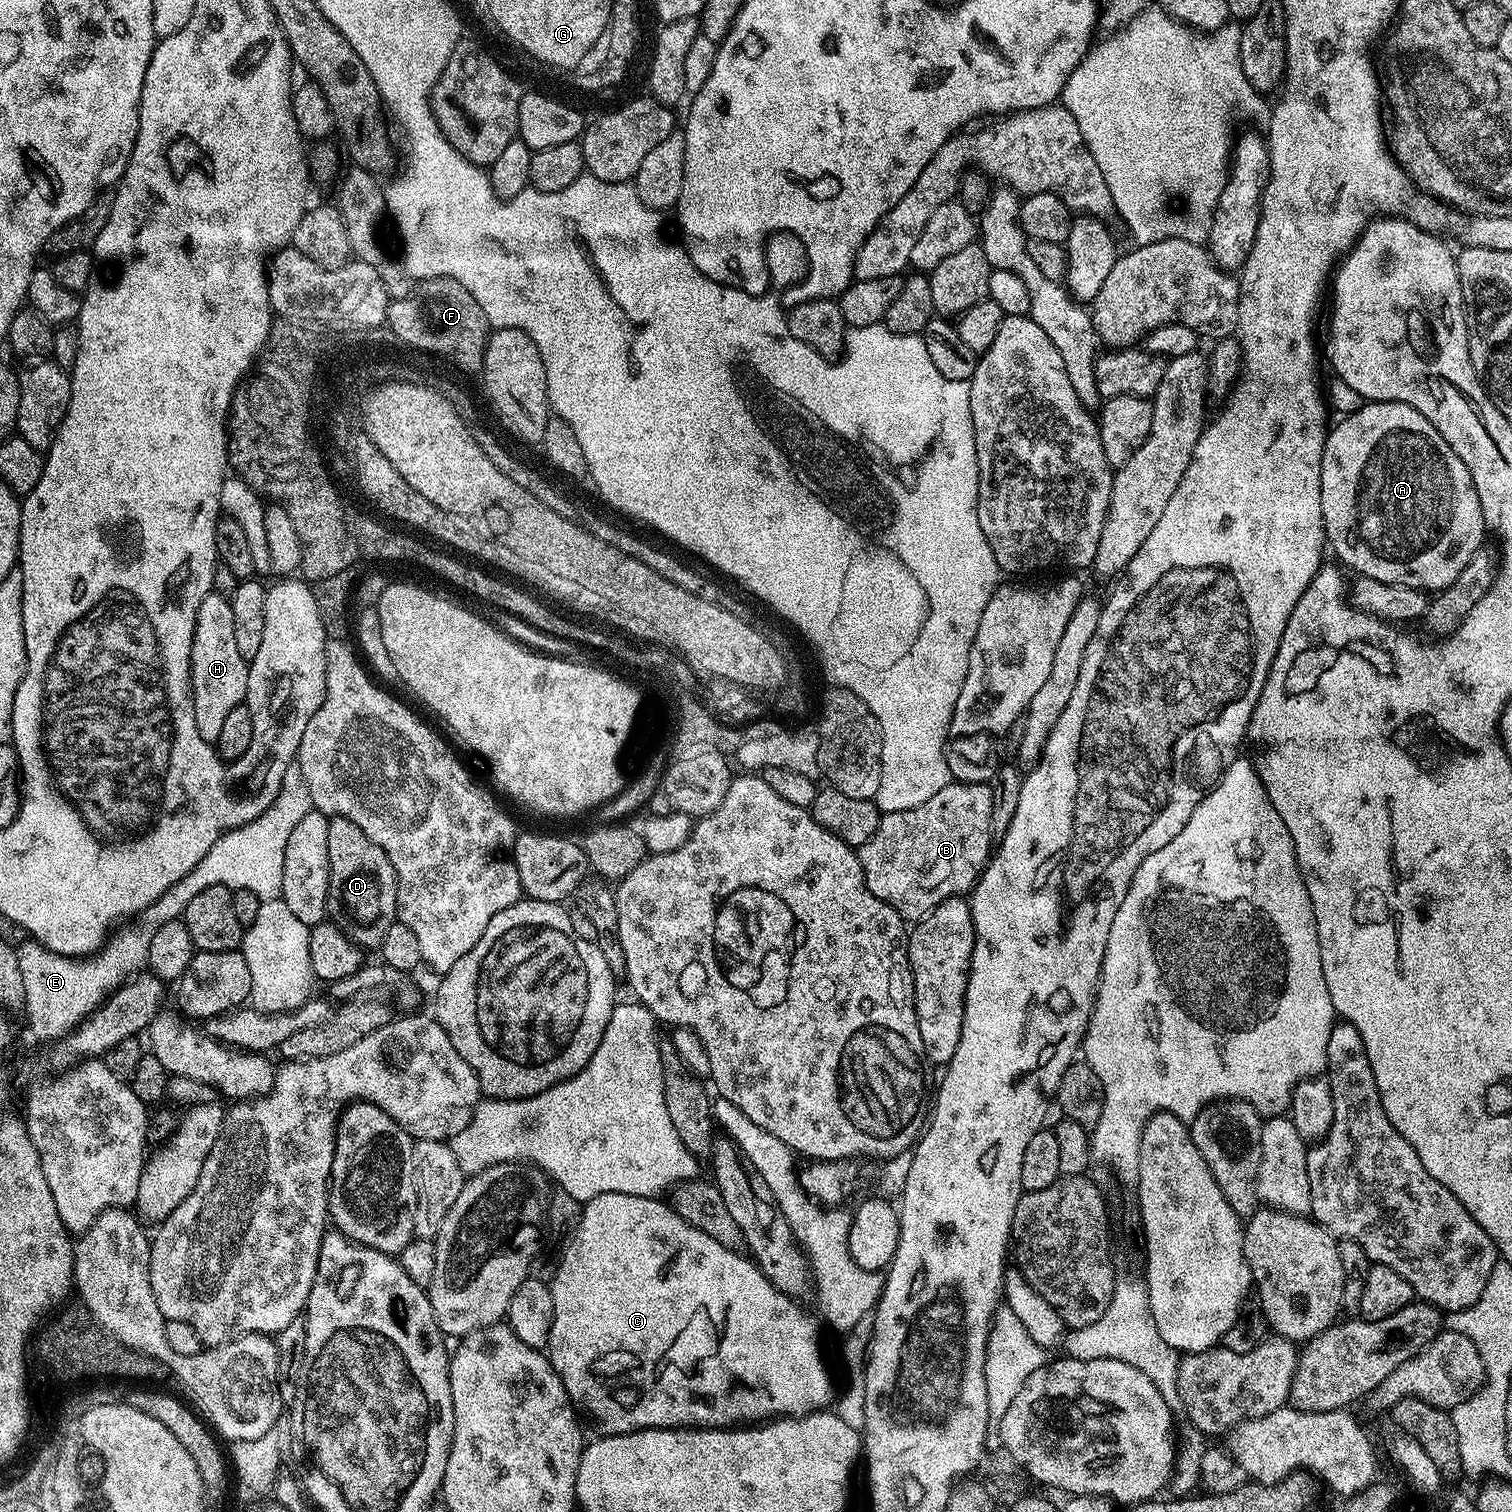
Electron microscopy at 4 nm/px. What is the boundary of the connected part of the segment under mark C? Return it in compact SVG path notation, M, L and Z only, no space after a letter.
M607 1192L606 1194L598 1194L598 1198L587 1201L583 1205L580 1220L576 1224L575 1230L567 1237L568 1245L564 1248L564 1253L560 1256L560 1265L555 1265L550 1287L552 1297L554 1298L554 1318L550 1326L550 1338L546 1355L549 1362L554 1366L554 1370L558 1374L558 1378L562 1378L562 1386L566 1386L566 1394L572 1400L573 1405L585 1408L594 1419L600 1423L600 1432L606 1436L617 1436L618 1434L626 1434L627 1432L640 1432L643 1428L722 1428L729 1426L740 1426L745 1422L755 1421L757 1418L772 1418L779 1414L781 1417L786 1416L807 1416L810 1412L819 1412L827 1409L834 1400L834 1388L832 1392L832 1376L828 1373L828 1364L824 1361L824 1352L820 1349L820 1332L816 1329L816 1324L812 1321L812 1316L808 1312L803 1312L799 1308L795 1299L787 1296L785 1292L779 1292L764 1277L762 1270L756 1267L755 1263L747 1255L741 1254L735 1248L727 1248L722 1246L722 1242L714 1242L714 1238L710 1238L710 1234L702 1234L702 1230L698 1230L694 1226L690 1226L690 1222L686 1222L674 1211L671 1203L665 1202L663 1199L653 1198L650 1196L635 1196L634 1194L618 1194L617 1192Z

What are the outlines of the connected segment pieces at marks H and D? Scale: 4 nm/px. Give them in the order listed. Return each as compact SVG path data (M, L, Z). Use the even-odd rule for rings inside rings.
M213 590L206 598L202 598L198 606L194 642L190 650L194 722L198 722L198 734L202 734L202 738L215 742L230 710L245 703L248 667L249 661L242 658L234 639L234 610L231 599Z
M333 816L326 830L328 855L328 916L361 949L379 949L386 930L397 923L396 871L386 854L354 822Z

